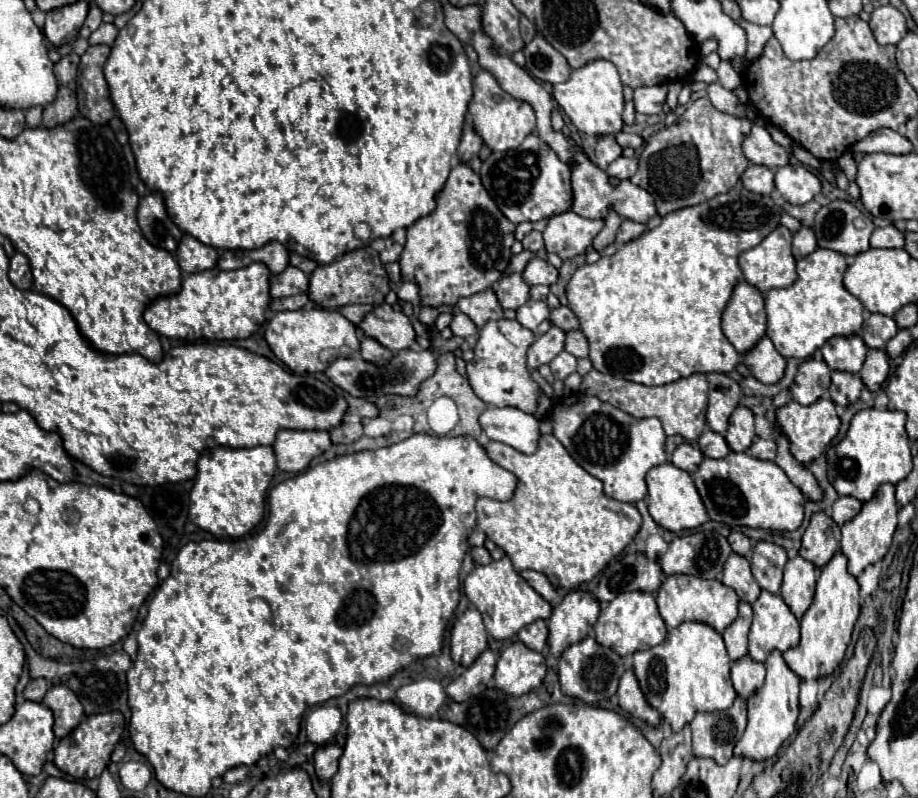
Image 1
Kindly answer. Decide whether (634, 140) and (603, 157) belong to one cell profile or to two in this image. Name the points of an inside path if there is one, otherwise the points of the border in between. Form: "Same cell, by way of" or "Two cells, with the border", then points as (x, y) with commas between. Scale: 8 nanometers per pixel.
Two cells, with the border (615, 134), (615, 140), (618, 142), (618, 145), (621, 145), (624, 149)

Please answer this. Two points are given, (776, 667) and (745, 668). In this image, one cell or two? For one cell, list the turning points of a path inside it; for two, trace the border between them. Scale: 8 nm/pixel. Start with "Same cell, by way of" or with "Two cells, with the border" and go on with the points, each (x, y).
Two cells, with the border (746, 699), (763, 685), (766, 676), (765, 663)

